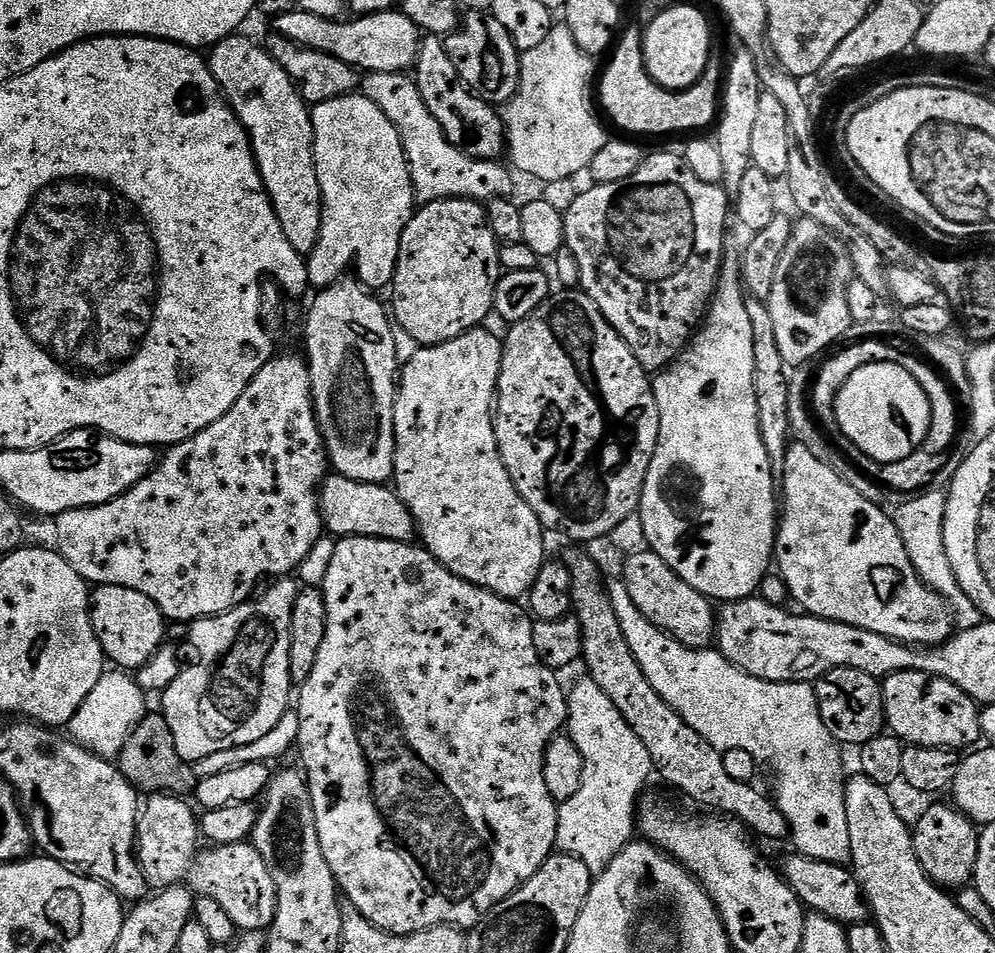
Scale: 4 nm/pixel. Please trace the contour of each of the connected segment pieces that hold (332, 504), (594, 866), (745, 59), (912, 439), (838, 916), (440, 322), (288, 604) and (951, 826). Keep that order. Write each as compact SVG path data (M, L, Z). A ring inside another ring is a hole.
M335 474L329 475L327 479L325 479L324 483L320 485L320 513L322 514L322 518L324 519L324 527L327 529L329 533L333 532L333 537L343 538L345 536L369 536L370 538L378 538L379 540L397 540L398 542L402 542L403 544L409 543L417 535L416 530L416 521L413 520L412 515L410 514L410 510L404 503L401 502L400 496L393 490L391 487L382 485L382 484L360 484L357 480L351 480L350 478L346 478L345 476L337 476Z
M584 678L581 684L576 684L567 693L568 698L568 723L566 732L570 739L574 742L574 746L578 746L578 754L582 754L582 762L584 769L582 770L582 786L578 786L578 794L574 794L574 798L570 798L565 804L559 805L558 808L558 830L556 831L556 848L561 853L578 858L582 862L586 862L586 866L594 874L602 873L606 870L606 866L610 866L610 862L614 862L614 858L618 858L618 854L622 854L622 850L627 844L633 843L635 833L638 828L638 803L636 799L640 796L640 791L648 784L648 779L653 779L654 769L650 762L650 754L646 750L646 746L642 746L638 734L634 734L634 730L630 730L630 726L626 722L626 718L622 718L622 714L618 714L618 706L614 706L614 702L610 702L610 698L606 698L606 694L602 694L602 690L591 678Z
M740 50L740 53L726 64L726 75L722 80L722 107L718 112L718 123L715 125L717 128L714 133L718 155L722 157L724 175L722 187L732 198L738 194L738 185L742 183L746 170L752 168L750 145L752 145L754 121L758 115L758 102L761 95L757 57L751 51Z
M878 361L854 370L846 386L836 395L836 428L843 432L845 440L858 446L862 454L880 464L902 462L902 458L921 451L931 421L926 390L922 390L902 366L890 362Z
M799 854L791 855L784 860L782 875L805 909L845 926L862 924L869 919L870 909L864 899L862 886L856 881L856 875L845 865L818 862Z
M449 199L423 205L406 226L398 250L396 273L390 285L390 312L395 323L400 324L420 346L445 344L472 328L481 327L484 319L494 312L496 283L502 275L501 247L494 230L490 230L488 210L481 201Z
M280 578L273 584L276 585L265 596L257 595L255 598L239 604L237 608L231 608L229 612L223 612L221 616L205 616L203 620L191 621L192 644L196 647L196 652L200 657L197 658L196 664L190 665L189 668L187 665L181 671L180 676L174 682L174 686L170 686L162 693L162 700L164 700L162 714L174 734L174 746L183 760L207 762L212 754L217 754L219 751L234 750L235 747L244 747L252 742L258 742L260 738L269 734L270 730L274 730L274 726L278 725L279 719L282 718L284 712L289 711L290 704L288 704L288 699L291 696L293 699L294 696L294 685L290 678L290 618L294 614L294 602L296 601L298 584L295 584L292 578Z
M948 802L930 805L912 828L914 854L918 854L922 870L945 890L959 890L973 883L978 862L979 837L977 825Z

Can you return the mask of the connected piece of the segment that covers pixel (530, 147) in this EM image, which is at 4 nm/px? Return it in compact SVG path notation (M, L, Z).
M567 22L553 23L550 34L546 34L546 38L542 38L542 42L538 42L538 46L534 46L534 50L523 53L520 57L520 85L514 94L514 98L503 105L502 119L504 122L504 131L506 133L506 152L510 157L512 155L511 167L518 171L526 171L534 174L534 177L543 180L545 185L552 182L558 182L560 179L571 180L578 177L580 171L582 173L589 167L592 159L600 150L602 150L606 141L604 128L600 125L600 120L596 117L596 112L592 109L592 100L594 104L594 81L598 76L598 68L596 72L597 61L589 56L587 52L583 52L578 46L578 42L574 42L574 34L570 34L570 26Z

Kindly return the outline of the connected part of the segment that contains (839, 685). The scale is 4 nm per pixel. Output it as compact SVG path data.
M835 668L815 681L818 714L826 722L826 730L841 746L859 746L885 731L884 690L877 677L853 668Z

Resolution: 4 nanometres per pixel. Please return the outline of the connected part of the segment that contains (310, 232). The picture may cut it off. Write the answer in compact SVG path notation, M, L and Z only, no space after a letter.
M240 34L227 36L222 42L211 45L210 53L207 57L208 69L214 74L219 91L222 93L228 105L232 108L232 112L240 119L240 125L247 132L248 137L252 140L252 153L256 155L256 165L260 171L260 177L264 183L264 188L268 192L270 202L274 206L274 210L278 214L278 222L282 222L282 234L286 234L286 242L290 242L290 246L294 246L294 250L298 250L298 254L302 257L312 255L314 246L318 246L320 241L320 231L322 230L322 190L318 186L318 174L316 173L316 159L314 158L314 130L312 129L312 114L309 105L305 104L303 96L300 95L300 89L290 78L290 74L286 74L286 70L282 70L282 66L278 66L278 62L269 54L267 47L255 44L252 40L247 40Z

